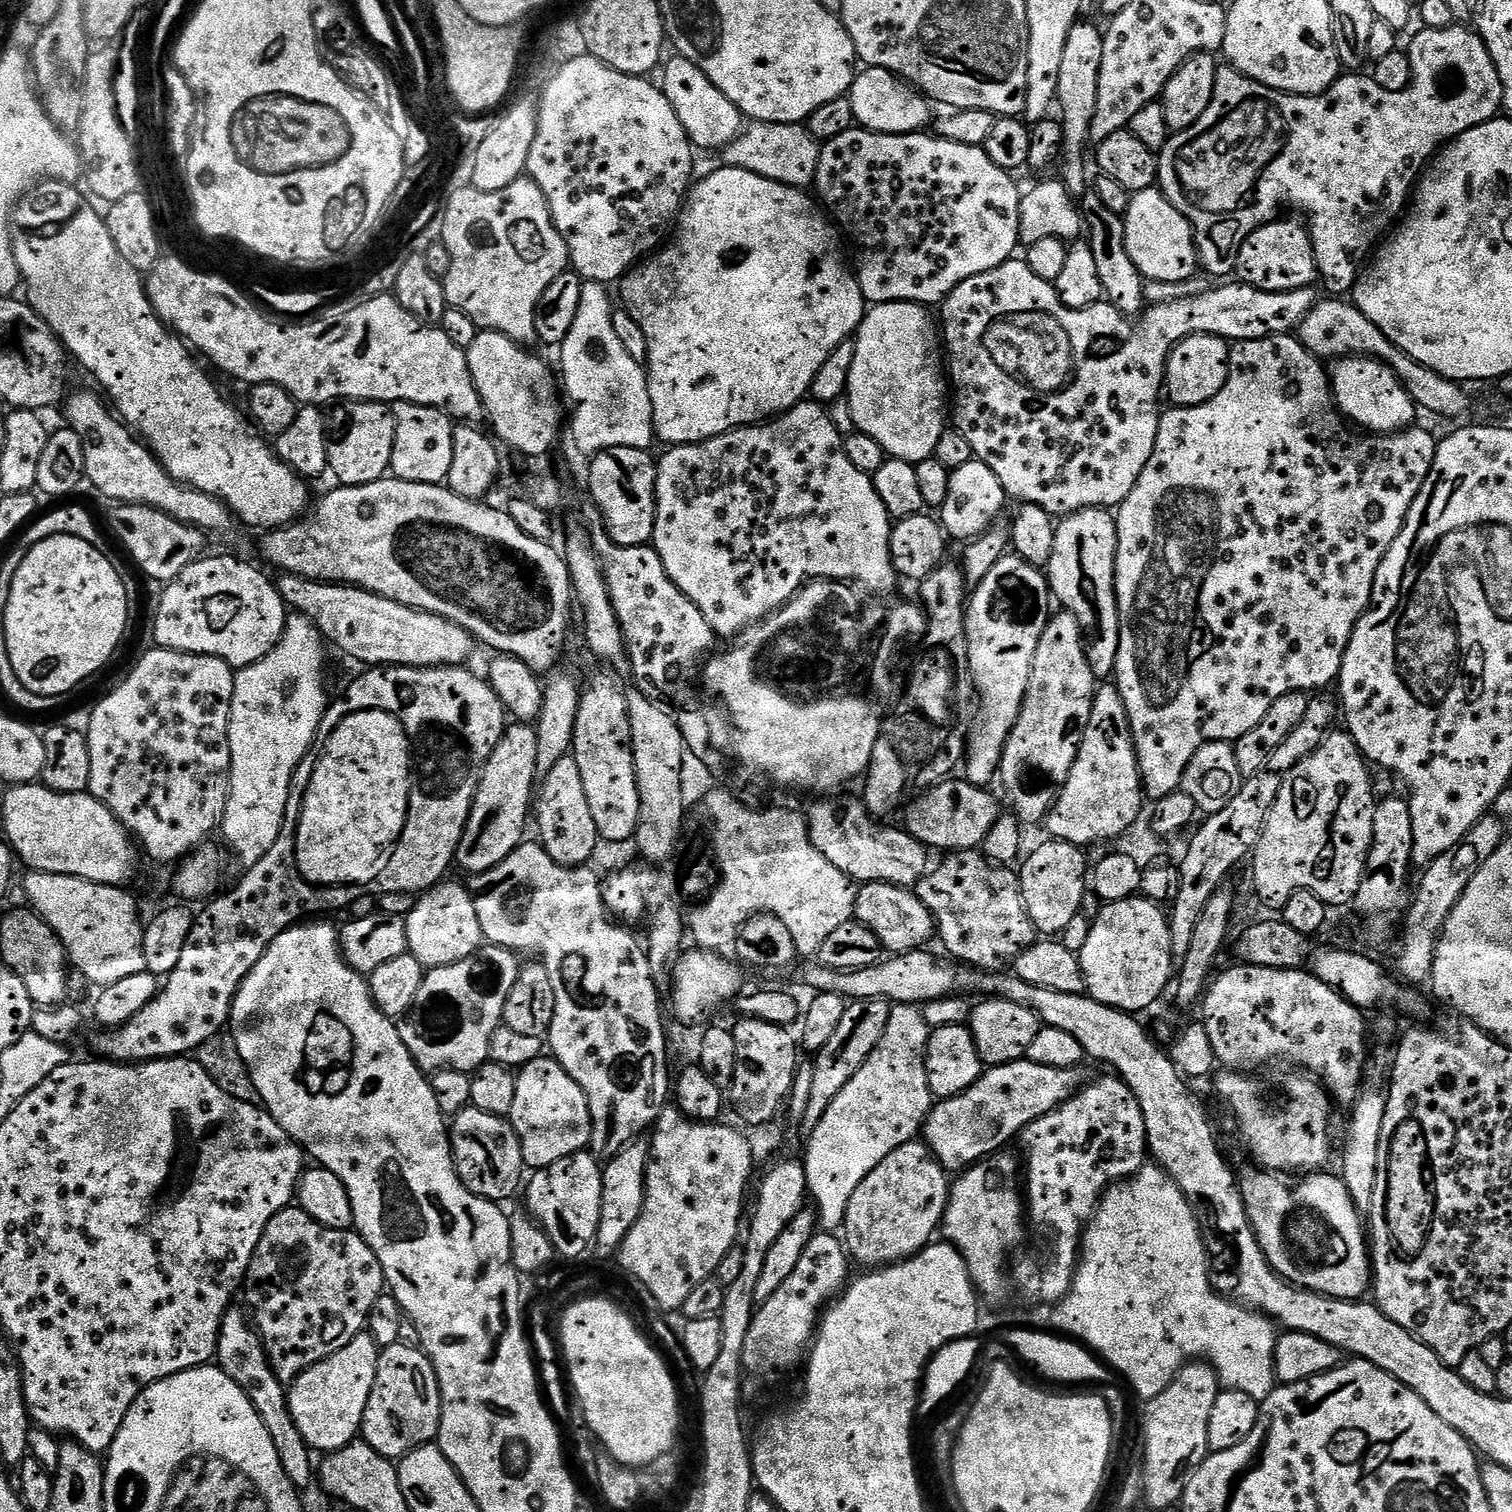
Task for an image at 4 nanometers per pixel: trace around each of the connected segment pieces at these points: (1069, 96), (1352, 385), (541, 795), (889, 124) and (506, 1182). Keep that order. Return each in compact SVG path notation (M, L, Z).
M1078 22L1070 30L1070 38L1066 38L1066 50L1062 53L1061 73L1058 74L1058 90L1056 104L1059 119L1063 125L1063 147L1069 160L1064 164L1064 183L1073 197L1083 197L1086 191L1084 185L1084 164L1079 160L1083 154L1083 144L1089 143L1088 131L1090 122L1094 118L1094 102L1098 102L1098 70L1102 70L1102 46L1104 32L1096 29L1092 24Z
M1345 358L1335 361L1330 368L1330 387L1337 409L1357 429L1365 433L1402 432L1405 428L1413 427L1417 423L1418 409L1415 402L1410 398L1408 391L1402 387L1400 381L1396 379L1392 369L1381 364L1379 360Z
M566 755L542 777L538 788L538 795L534 800L534 828L540 831L538 842L546 850L548 857L563 868L584 868L587 860L596 852L598 837L594 820L590 818L590 806L586 803L586 790L582 790L582 776L578 774L578 766L572 755Z
M865 67L857 71L850 89L850 99L854 106L854 118L861 128L882 134L906 134L927 129L932 112L929 101L911 84L895 76L890 70Z
M471 1106L463 1108L450 1124L452 1161L458 1178L474 1195L483 1200L505 1202L516 1191L521 1191L520 1168L525 1167L520 1143L507 1119L488 1116Z

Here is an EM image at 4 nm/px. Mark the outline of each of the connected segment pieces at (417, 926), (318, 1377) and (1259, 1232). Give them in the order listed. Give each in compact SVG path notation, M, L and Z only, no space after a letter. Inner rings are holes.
M441 882L429 888L413 903L404 917L407 955L413 956L426 970L450 966L481 951L484 931L478 926L476 901L467 887Z
M363 1331L342 1350L308 1367L299 1378L292 1381L287 1393L288 1410L309 1449L327 1454L336 1452L357 1439L366 1402L369 1401L374 1378L377 1377L380 1354L381 1349L372 1336Z
M1255 1170L1239 1177L1240 1197L1248 1210L1248 1222L1256 1241L1264 1251L1266 1262L1277 1275L1294 1288L1316 1292L1335 1300L1359 1301L1364 1291L1373 1283L1370 1267L1370 1244L1366 1239L1366 1226L1360 1222L1362 1214L1354 1206L1339 1175L1308 1174L1297 1186L1296 1192L1287 1184L1287 1179L1267 1170Z

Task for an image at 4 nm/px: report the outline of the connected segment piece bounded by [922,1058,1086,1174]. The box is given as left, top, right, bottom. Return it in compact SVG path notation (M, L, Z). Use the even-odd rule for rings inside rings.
M1026 1058L989 1067L974 1086L960 1096L933 1103L924 1120L923 1143L949 1174L959 1174L974 1164L997 1155L1021 1132L1046 1114L1062 1106L1086 1083L1085 1069L1038 1066Z

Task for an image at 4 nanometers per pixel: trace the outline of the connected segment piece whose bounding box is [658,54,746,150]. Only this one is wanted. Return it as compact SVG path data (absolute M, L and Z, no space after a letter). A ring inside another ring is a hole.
M679 54L673 57L673 60L663 61L664 77L658 80L658 87L666 94L666 102L674 106L674 114L678 114L678 122L682 122L682 130L686 130L693 149L727 148L745 127L745 117L738 110L738 106L734 106L734 102L730 102L730 98L726 98L726 94L722 94L722 90L718 90L718 86L714 86L710 78L706 78L703 70L694 66L694 62Z

